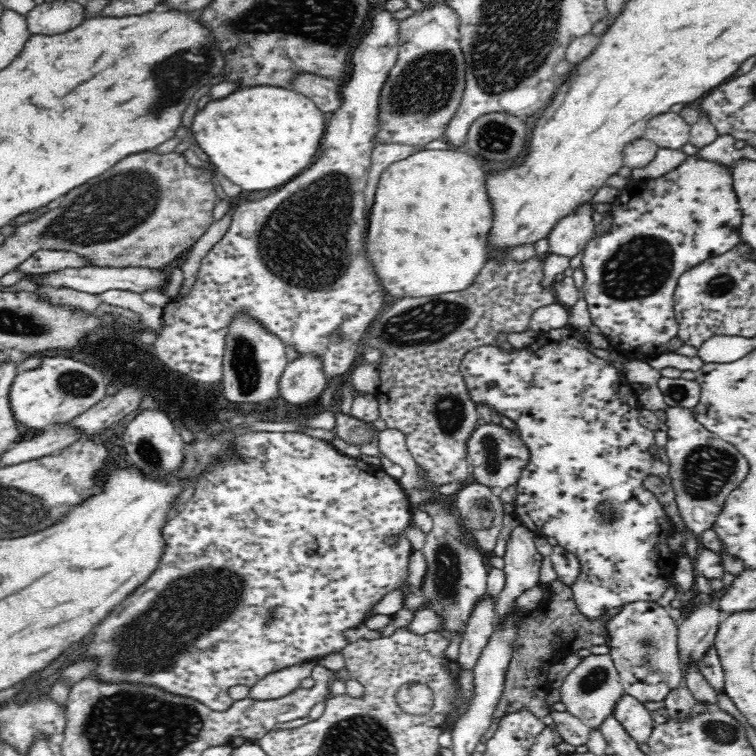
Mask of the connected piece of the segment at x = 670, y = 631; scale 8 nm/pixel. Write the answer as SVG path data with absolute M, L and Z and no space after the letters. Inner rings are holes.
M632 602L611 614L606 622L608 627L608 646L619 673L619 681L625 695L636 698L640 703L664 701L670 692L680 688L685 676L678 659L677 623L669 615L669 609L663 609L656 602Z

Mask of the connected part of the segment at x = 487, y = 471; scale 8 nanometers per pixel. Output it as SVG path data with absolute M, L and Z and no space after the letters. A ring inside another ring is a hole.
M485 424L474 430L467 442L467 454L470 481L502 489L517 482L530 458L529 450L517 433L509 433L504 427L495 424Z

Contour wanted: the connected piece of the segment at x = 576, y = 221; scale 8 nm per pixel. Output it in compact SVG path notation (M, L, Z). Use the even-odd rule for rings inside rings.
M591 201L576 206L574 212L558 220L551 230L549 253L574 257L580 250L586 249L596 224L594 222L594 204Z

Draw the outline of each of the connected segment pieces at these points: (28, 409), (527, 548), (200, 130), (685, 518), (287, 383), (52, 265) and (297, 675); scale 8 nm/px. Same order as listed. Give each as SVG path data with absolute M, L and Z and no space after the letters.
M42 356L32 370L17 373L8 398L15 422L39 430L80 416L107 395L106 383L99 370L73 358Z
M518 525L510 532L503 557L506 585L494 607L497 618L511 609L514 600L524 590L540 581L542 556L535 545L537 536L524 525Z
M250 86L208 102L194 114L189 128L198 146L222 174L244 191L262 191L288 182L310 166L327 118L314 102L294 90Z
M675 406L668 407L665 413L668 441L664 453L672 463L669 479L682 521L682 526L675 527L675 532L684 539L686 534L698 538L702 532L711 529L726 497L747 475L749 464L733 444L705 429L694 417L693 409Z
M313 354L299 356L288 363L280 378L280 396L294 406L313 401L327 388L327 379L320 361Z
M43 249L37 251L31 258L28 258L16 270L18 272L45 273L66 267L82 267L85 264L74 253Z
M313 659L274 670L252 686L250 698L270 700L270 698L280 698L290 694L292 690L300 687L302 680L313 674L318 662L319 660Z

